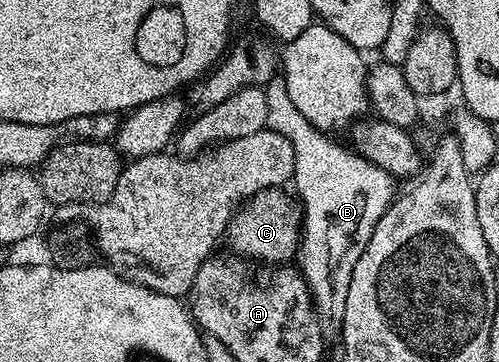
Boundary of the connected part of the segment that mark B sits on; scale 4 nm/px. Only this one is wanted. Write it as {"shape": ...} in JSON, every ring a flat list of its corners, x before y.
{"shape":[[274,78,264,85,267,98,267,122,272,132,283,134,295,150,295,170,292,187,301,191,299,203,303,209,301,243,295,257,296,267,307,282,313,296,313,306,321,319,321,331,337,334,341,330,341,319,347,310,347,290,351,286,351,274,359,254,367,250,371,234,379,218,389,209,395,199,394,177,387,170,376,168,371,162,348,147,336,144,336,139,313,128,291,102,287,94,287,82]]}

